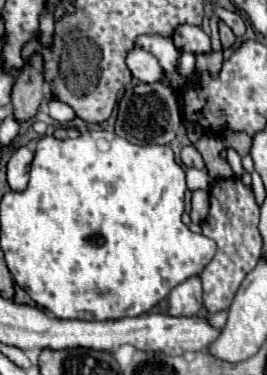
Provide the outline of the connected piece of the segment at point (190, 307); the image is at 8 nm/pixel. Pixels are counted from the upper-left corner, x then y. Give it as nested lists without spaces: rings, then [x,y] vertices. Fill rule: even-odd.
[[[188,278],[184,284],[176,286],[168,296],[170,316],[196,316],[202,310],[202,286],[200,278]]]

